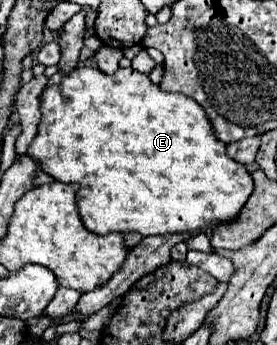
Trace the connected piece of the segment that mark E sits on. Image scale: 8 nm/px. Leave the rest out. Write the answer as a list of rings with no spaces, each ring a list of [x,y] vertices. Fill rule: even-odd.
[[[77,67],[77,69],[73,69],[73,73],[65,75],[59,85],[53,85],[43,93],[41,113],[43,113],[43,117],[41,117],[41,123],[39,123],[39,133],[33,139],[33,143],[29,145],[27,153],[35,161],[39,161],[39,165],[45,173],[55,177],[57,181],[77,185],[77,193],[79,193],[77,205],[79,205],[83,225],[95,235],[109,235],[109,233],[115,233],[115,231],[123,231],[123,233],[137,231],[141,235],[165,235],[165,233],[191,233],[191,235],[195,235],[201,229],[213,229],[217,225],[231,225],[239,217],[249,195],[253,193],[251,173],[247,171],[247,167],[243,163],[237,163],[235,159],[231,159],[227,155],[227,145],[217,139],[213,123],[209,121],[209,117],[205,115],[201,105],[197,105],[197,101],[193,101],[191,97],[185,97],[183,93],[163,91],[147,75],[143,75],[143,73],[139,73],[131,67],[129,69],[117,69],[113,75],[101,73],[97,67]]]

